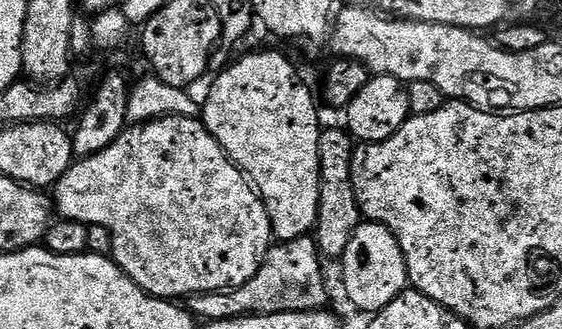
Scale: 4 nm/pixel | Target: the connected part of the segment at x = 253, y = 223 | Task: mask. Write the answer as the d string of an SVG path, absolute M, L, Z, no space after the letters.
M172 114L160 118L152 118L141 123L143 126L127 125L122 134L108 148L96 152L87 158L78 158L65 172L64 176L52 187L52 206L58 210L67 222L82 222L86 226L108 228L112 235L112 260L119 266L141 290L153 294L156 298L167 300L186 300L196 294L210 294L214 290L237 290L260 268L266 259L266 253L272 245L270 217L266 206L258 196L258 191L248 181L245 174L231 162L230 157L222 151L222 146L206 131L206 126L194 116Z

